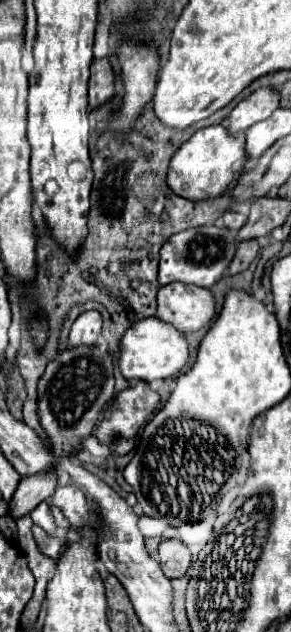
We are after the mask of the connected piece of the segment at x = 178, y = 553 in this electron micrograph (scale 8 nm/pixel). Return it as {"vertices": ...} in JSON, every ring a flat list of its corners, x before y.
{"vertices":[[164,540,158,548,160,566,168,578,180,578,186,574,192,562,190,550,180,540]]}

